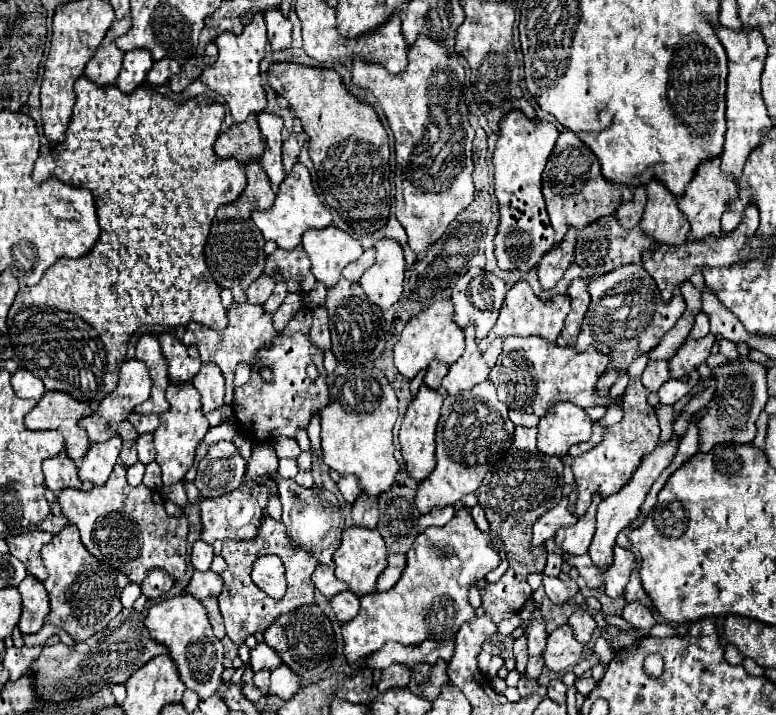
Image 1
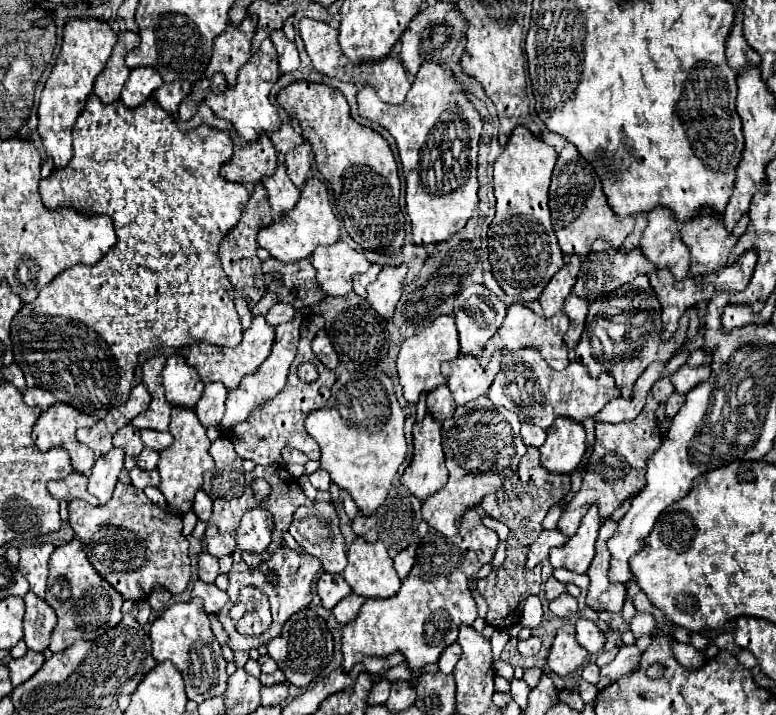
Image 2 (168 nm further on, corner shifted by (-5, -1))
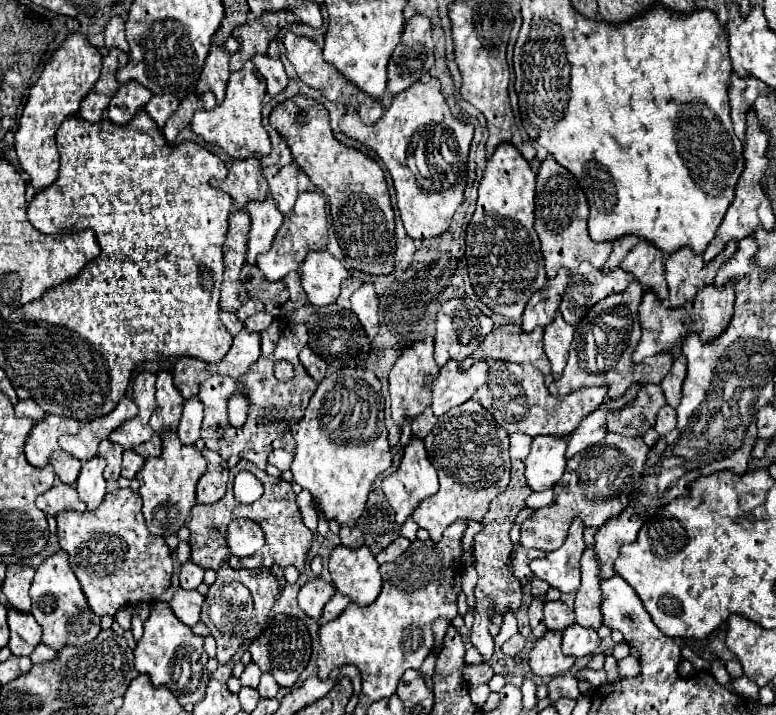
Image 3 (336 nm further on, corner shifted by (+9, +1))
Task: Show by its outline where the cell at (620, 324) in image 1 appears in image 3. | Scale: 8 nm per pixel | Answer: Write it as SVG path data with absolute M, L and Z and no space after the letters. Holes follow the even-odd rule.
M632 280L624 292L606 296L602 302L594 304L586 316L574 326L576 334L570 346L568 362L562 372L562 378L550 384L550 394L562 396L570 394L582 386L606 386L608 398L618 398L632 382L650 382L660 384L660 380L670 372L674 362L670 352L662 352L656 356L646 358L646 364L634 364L632 352L640 338L640 322L638 322L638 302L640 302L640 288L638 280ZM616 382L616 384L608 384Z

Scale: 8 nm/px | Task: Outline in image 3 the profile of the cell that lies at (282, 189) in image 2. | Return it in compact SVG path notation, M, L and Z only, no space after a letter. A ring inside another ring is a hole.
M266 196L266 200L250 200L246 204L246 212L252 218L250 238L248 238L248 256L246 262L254 264L256 256L270 250L270 244L274 240L274 234L282 226L282 212L278 210L278 204L272 200L272 196Z

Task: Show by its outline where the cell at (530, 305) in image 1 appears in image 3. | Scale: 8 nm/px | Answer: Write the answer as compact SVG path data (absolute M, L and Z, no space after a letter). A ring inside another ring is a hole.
M504 324L494 328L476 348L472 360L510 360L510 362L530 362L544 376L550 374L550 360L546 360L542 348L542 328L532 332L522 332L520 324Z

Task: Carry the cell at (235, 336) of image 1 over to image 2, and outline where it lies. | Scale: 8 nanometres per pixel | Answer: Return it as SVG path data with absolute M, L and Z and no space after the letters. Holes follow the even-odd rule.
M256 316L256 318L252 318L252 326L244 332L244 340L240 342L240 346L220 348L220 346L208 346L204 342L198 342L188 350L186 362L192 368L196 368L196 372L200 374L204 384L222 382L228 390L234 390L246 374L254 372L268 358L268 354L272 350L272 342L274 342L274 326L266 324L264 316Z

